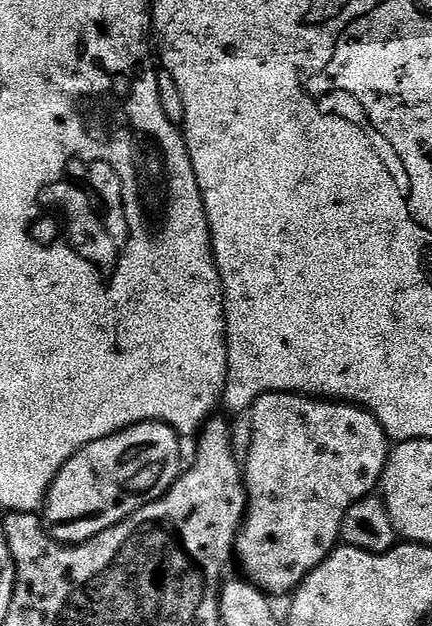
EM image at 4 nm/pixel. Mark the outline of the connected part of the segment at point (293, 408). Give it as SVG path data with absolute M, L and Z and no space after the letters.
M262 394L253 403L249 411L251 417L251 447L247 450L247 462L242 467L243 481L247 487L247 508L243 515L243 525L239 528L239 535L235 537L233 547L234 557L239 557L239 566L246 577L254 582L260 590L268 595L290 595L296 586L304 582L329 555L340 545L341 524L345 520L345 512L357 504L357 500L374 495L377 487L383 481L385 464L389 453L389 439L381 424L364 407L350 402L336 402L334 400L320 400L314 396L302 394Z

